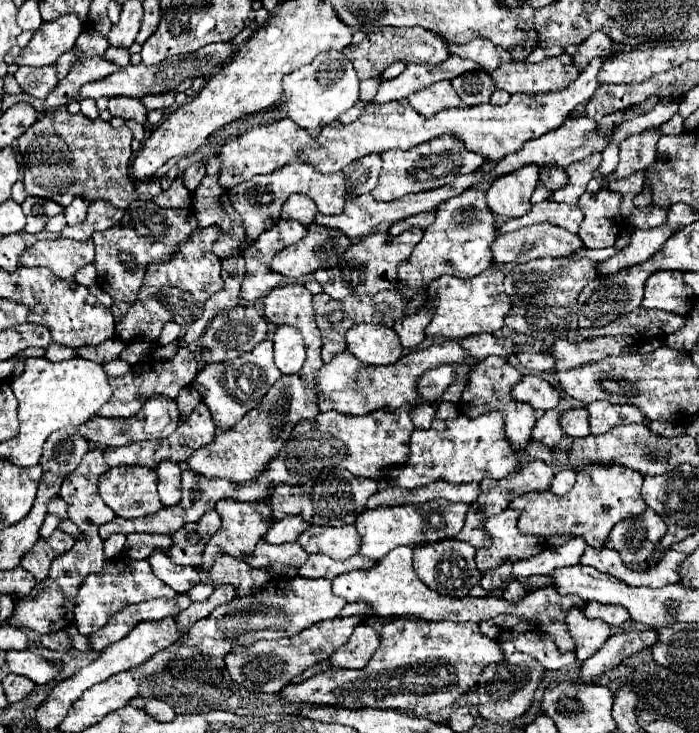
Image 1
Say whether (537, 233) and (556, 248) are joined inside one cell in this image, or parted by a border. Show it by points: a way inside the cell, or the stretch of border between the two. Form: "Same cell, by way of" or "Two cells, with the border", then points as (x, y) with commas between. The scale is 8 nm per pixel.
Same cell, by way of (548, 238)

